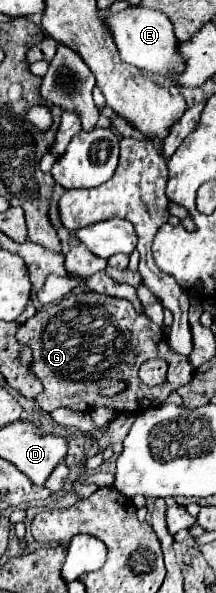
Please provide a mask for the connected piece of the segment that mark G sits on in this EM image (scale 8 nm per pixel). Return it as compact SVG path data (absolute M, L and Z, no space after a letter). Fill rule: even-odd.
M79 292L63 298L55 306L39 310L17 330L17 340L33 352L31 368L43 384L43 392L35 402L45 412L53 412L61 406L83 412L105 406L115 412L137 414L161 406L173 390L193 378L189 358L171 350L163 330L151 322L151 318L137 314L127 300L97 292ZM147 358L165 358L169 362L169 378L165 386L149 388L141 382L137 372ZM119 382L125 382L127 388L111 398L101 394L103 388L111 388Z

